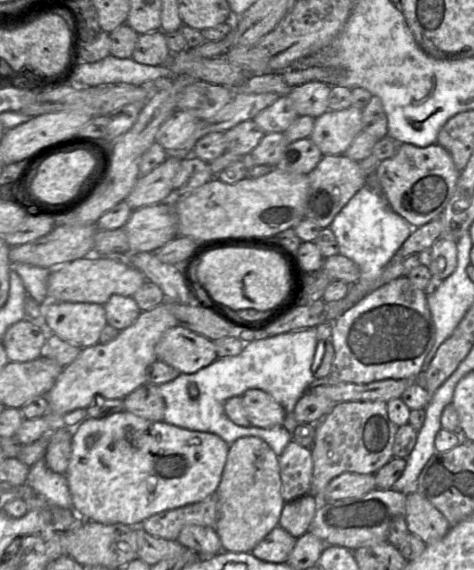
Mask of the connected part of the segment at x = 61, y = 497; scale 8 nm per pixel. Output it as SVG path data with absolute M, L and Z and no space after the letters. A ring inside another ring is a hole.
M44 459L30 468L26 484L45 497L50 503L61 508L73 509L66 475L51 471L46 466Z

